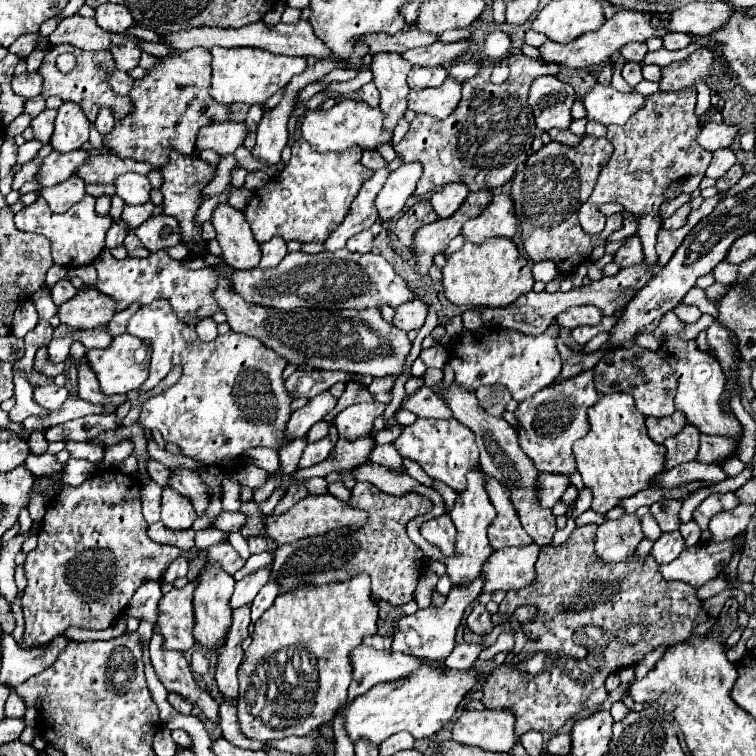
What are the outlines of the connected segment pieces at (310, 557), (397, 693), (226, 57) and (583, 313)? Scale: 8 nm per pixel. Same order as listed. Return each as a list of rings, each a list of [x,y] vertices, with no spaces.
[[[357,482],[355,488],[351,490],[351,500],[349,506],[359,508],[363,512],[369,512],[369,518],[365,522],[365,526],[353,530],[353,528],[339,528],[339,530],[329,530],[327,534],[321,536],[309,536],[291,544],[281,544],[275,552],[273,552],[273,574],[275,580],[281,588],[281,592],[291,592],[295,588],[301,586],[325,586],[325,584],[337,584],[337,582],[345,582],[353,576],[357,576],[359,572],[365,572],[371,576],[371,596],[375,600],[385,600],[391,606],[403,606],[409,600],[413,600],[413,592],[415,586],[421,578],[423,566],[425,566],[425,556],[423,550],[419,546],[415,546],[407,534],[405,534],[405,526],[411,518],[419,516],[419,514],[427,514],[433,508],[433,502],[417,492],[407,492],[401,496],[395,494],[387,494],[381,492],[377,486],[373,486],[371,482]]]
[[[421,668],[417,676],[407,676],[405,680],[397,680],[397,684],[373,686],[343,706],[339,714],[345,720],[345,732],[351,742],[365,738],[369,744],[379,746],[385,738],[401,730],[413,738],[431,738],[453,718],[459,702],[473,690],[475,682],[477,672],[473,670],[449,670],[445,676],[437,676],[437,672],[429,672],[429,668]]]
[[[211,48],[213,54],[213,82],[211,82],[211,94],[221,104],[233,104],[233,102],[245,102],[249,106],[253,104],[265,104],[277,90],[285,88],[289,80],[297,74],[301,74],[307,66],[305,58],[291,58],[281,56],[273,52],[265,52],[261,48]]]
[[[577,306],[577,308],[565,310],[557,318],[557,322],[565,328],[577,328],[577,326],[585,326],[585,324],[595,326],[595,324],[601,322],[601,318],[603,318],[603,312],[599,308],[595,308],[595,306]]]

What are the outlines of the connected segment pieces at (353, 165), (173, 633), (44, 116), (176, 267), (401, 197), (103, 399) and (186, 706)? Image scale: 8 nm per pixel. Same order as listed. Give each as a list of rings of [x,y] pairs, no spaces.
[[[295,140],[291,146],[291,162],[279,176],[257,190],[243,210],[255,240],[267,242],[275,236],[297,242],[323,242],[349,212],[361,184],[369,180],[373,170],[361,164],[361,148],[353,146],[341,152],[315,152],[305,140]]]
[[[197,580],[189,582],[183,588],[173,588],[159,602],[159,632],[163,634],[163,646],[167,650],[189,650],[193,640],[195,616],[193,616],[193,592],[197,588]]]
[[[45,110],[45,112],[41,112],[37,118],[33,118],[31,128],[33,128],[35,140],[39,140],[39,142],[43,142],[43,144],[47,144],[47,142],[51,140],[55,116],[57,116],[57,110]]]
[[[105,248],[99,258],[93,262],[93,266],[99,272],[99,280],[97,280],[97,288],[107,294],[113,296],[117,300],[119,310],[125,310],[127,306],[131,306],[133,302],[139,304],[149,304],[155,298],[167,298],[175,310],[177,316],[181,318],[189,318],[191,314],[195,314],[199,320],[201,318],[209,318],[213,312],[219,312],[217,302],[211,298],[213,288],[217,286],[217,272],[213,272],[211,268],[203,268],[203,270],[189,270],[187,266],[183,266],[179,260],[169,258],[169,254],[165,250],[151,254],[149,258],[125,258],[125,260],[115,260],[111,256],[111,252]]]
[[[419,162],[401,164],[391,176],[387,178],[383,190],[379,192],[375,206],[381,220],[391,220],[401,212],[407,198],[415,192],[415,184],[423,174],[423,166]]]
[[[81,362],[79,366],[79,398],[95,406],[115,406],[115,408],[125,402],[125,396],[121,394],[113,394],[113,396],[103,394],[93,370],[85,362]]]
[[[169,694],[169,704],[177,710],[177,712],[181,712],[181,714],[191,714],[191,710],[193,710],[193,706],[187,702],[187,700],[183,700],[181,696],[177,696],[177,694]]]

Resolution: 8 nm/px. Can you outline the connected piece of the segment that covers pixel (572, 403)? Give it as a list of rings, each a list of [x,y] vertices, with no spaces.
[[[587,370],[565,382],[555,382],[549,388],[543,388],[541,392],[537,392],[537,396],[519,404],[515,416],[519,424],[523,424],[519,430],[521,448],[529,452],[531,460],[537,464],[539,470],[559,472],[567,476],[575,472],[575,456],[571,448],[575,440],[587,434],[589,430],[587,408],[593,406],[597,398],[599,394],[593,384],[593,372]]]

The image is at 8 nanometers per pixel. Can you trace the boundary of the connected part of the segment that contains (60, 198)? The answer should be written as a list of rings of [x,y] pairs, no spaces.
[[[75,174],[75,176],[71,176],[69,180],[65,180],[61,184],[55,184],[51,188],[43,188],[41,196],[47,200],[47,204],[53,212],[63,214],[71,206],[81,202],[87,196],[87,192],[85,192],[85,182]]]

